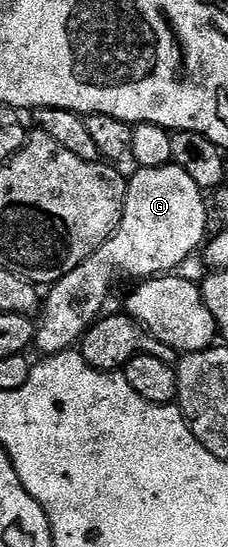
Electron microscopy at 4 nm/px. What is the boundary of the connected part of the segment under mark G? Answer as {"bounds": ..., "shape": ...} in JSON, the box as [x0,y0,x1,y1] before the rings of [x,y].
{"bounds":[35,163,211,355],"shape":[[[172,163],[163,167],[137,169],[134,177],[128,178],[125,186],[125,210],[116,233],[112,233],[90,257],[75,271],[54,281],[43,301],[45,318],[39,321],[35,349],[41,355],[63,353],[80,342],[83,334],[94,321],[102,316],[101,308],[113,289],[113,280],[122,273],[125,277],[148,279],[169,275],[193,252],[206,244],[205,228],[209,225],[211,209],[207,197],[183,171]]]}

